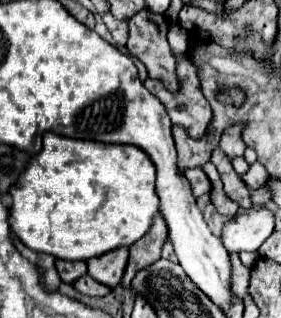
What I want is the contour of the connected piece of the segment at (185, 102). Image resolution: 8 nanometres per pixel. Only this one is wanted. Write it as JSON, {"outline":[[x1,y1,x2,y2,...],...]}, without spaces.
{"outline":[[173,24,169,28,169,46,177,58,177,78,179,78,179,90,177,92,169,92,161,82,157,80,145,80,143,84,151,90,151,94,155,94,163,106,167,108,167,114,171,118,173,124,177,126,183,126,187,130,187,134,195,140,199,140,201,136,207,134,209,126,211,126,211,120,213,120,213,110,209,106,209,102,205,100,203,92,201,92,201,82,199,82,199,76,197,76,197,66,191,62,191,58,187,56,187,32,179,26,179,24]]}

